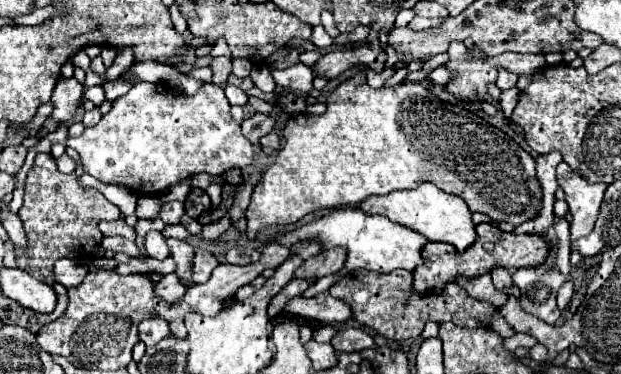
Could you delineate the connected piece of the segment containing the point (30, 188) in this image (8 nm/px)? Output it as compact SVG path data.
M38 154L34 160L34 166L30 168L24 184L24 204L18 212L18 218L22 220L24 232L26 232L26 250L18 248L16 250L16 260L20 270L28 270L32 276L40 280L54 280L54 262L60 258L78 258L78 260L88 260L90 254L94 254L96 246L102 242L102 232L98 230L98 222L102 218L118 218L120 210L110 204L96 188L82 188L78 176L72 174L62 174L50 154Z

